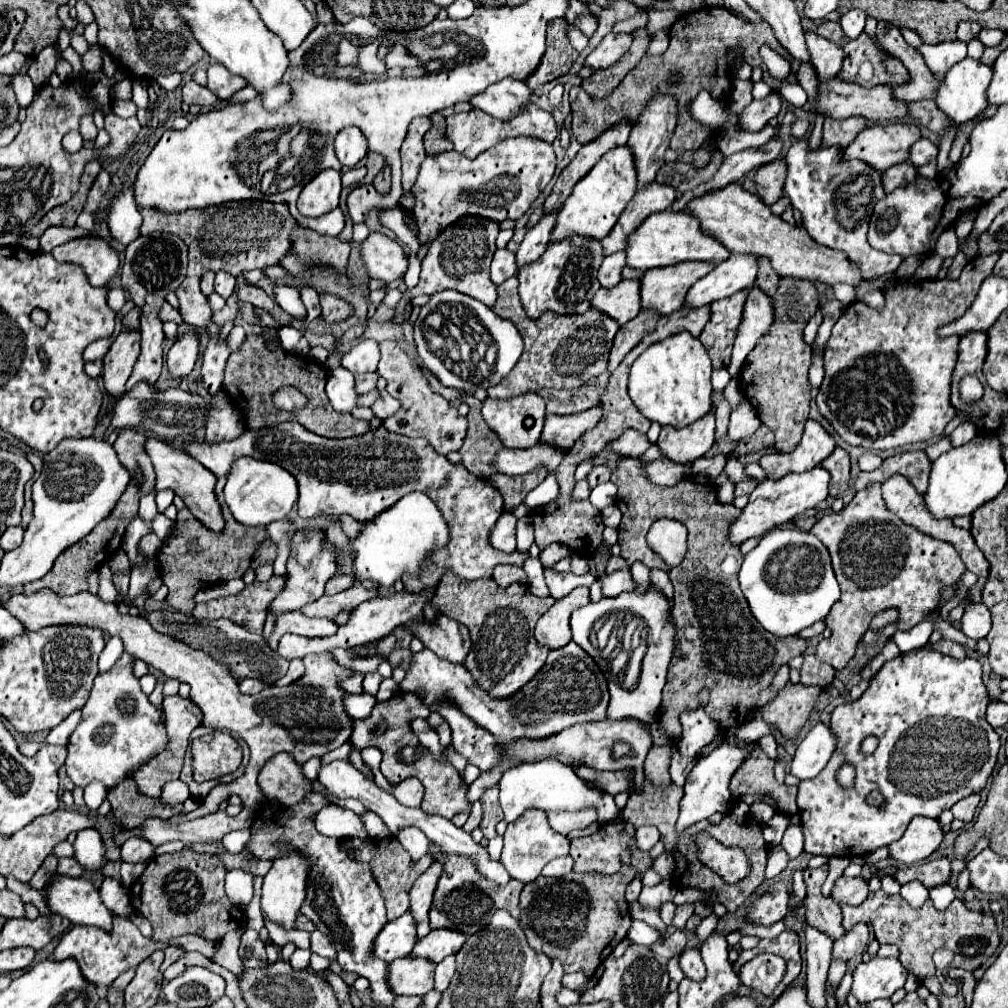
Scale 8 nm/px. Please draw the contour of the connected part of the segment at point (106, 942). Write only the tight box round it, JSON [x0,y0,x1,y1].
[54,915,168,987]

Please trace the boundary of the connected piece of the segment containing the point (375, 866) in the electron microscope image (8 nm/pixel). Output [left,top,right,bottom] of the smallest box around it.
[340,837,432,919]

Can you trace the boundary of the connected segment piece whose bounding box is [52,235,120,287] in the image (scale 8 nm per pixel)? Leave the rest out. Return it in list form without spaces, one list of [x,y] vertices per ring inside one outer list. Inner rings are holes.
[[[98,235],[78,237],[78,241],[58,245],[52,255],[56,261],[80,263],[94,287],[104,287],[120,267],[118,251]]]

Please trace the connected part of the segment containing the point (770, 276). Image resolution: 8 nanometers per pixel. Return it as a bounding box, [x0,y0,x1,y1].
[758,257,780,295]

